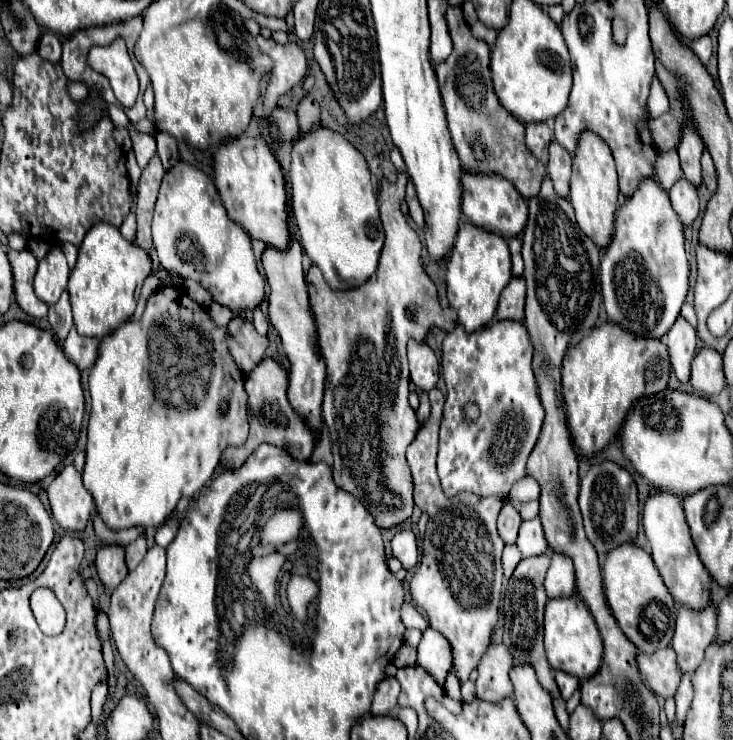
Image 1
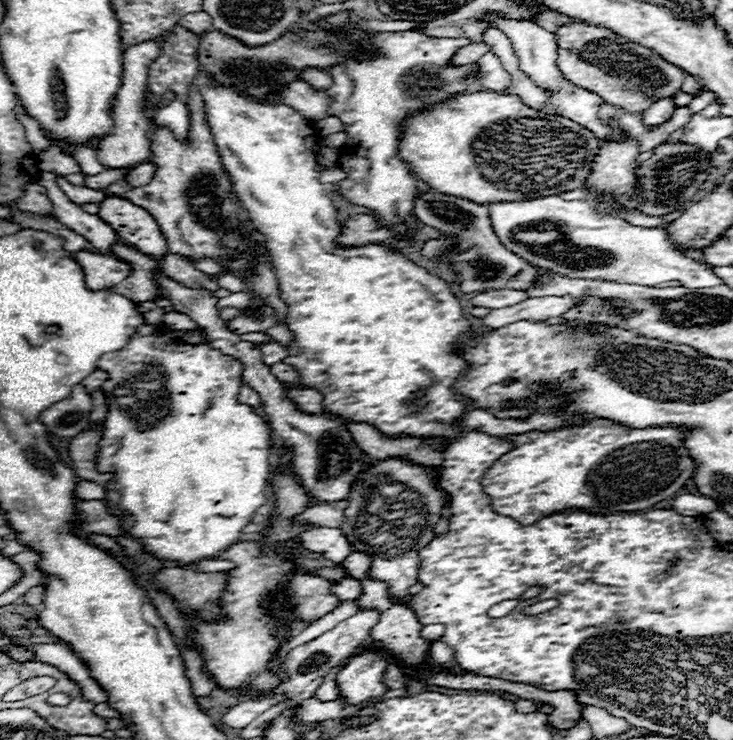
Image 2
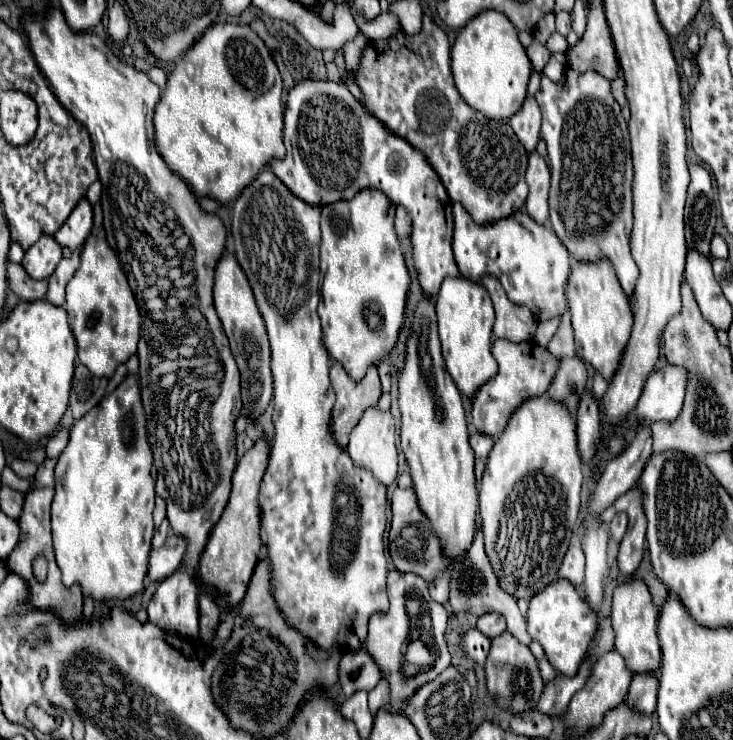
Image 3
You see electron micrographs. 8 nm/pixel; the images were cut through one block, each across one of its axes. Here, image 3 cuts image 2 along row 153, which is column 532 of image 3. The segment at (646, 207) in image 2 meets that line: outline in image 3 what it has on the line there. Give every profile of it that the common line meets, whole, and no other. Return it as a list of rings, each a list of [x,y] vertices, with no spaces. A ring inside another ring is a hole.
[[[504,632],[496,640],[492,640],[492,648],[486,660],[486,682],[488,682],[488,692],[496,698],[496,702],[502,708],[512,710],[516,714],[532,710],[544,686],[538,672],[538,660],[530,652],[530,648],[520,644],[510,632]]]

